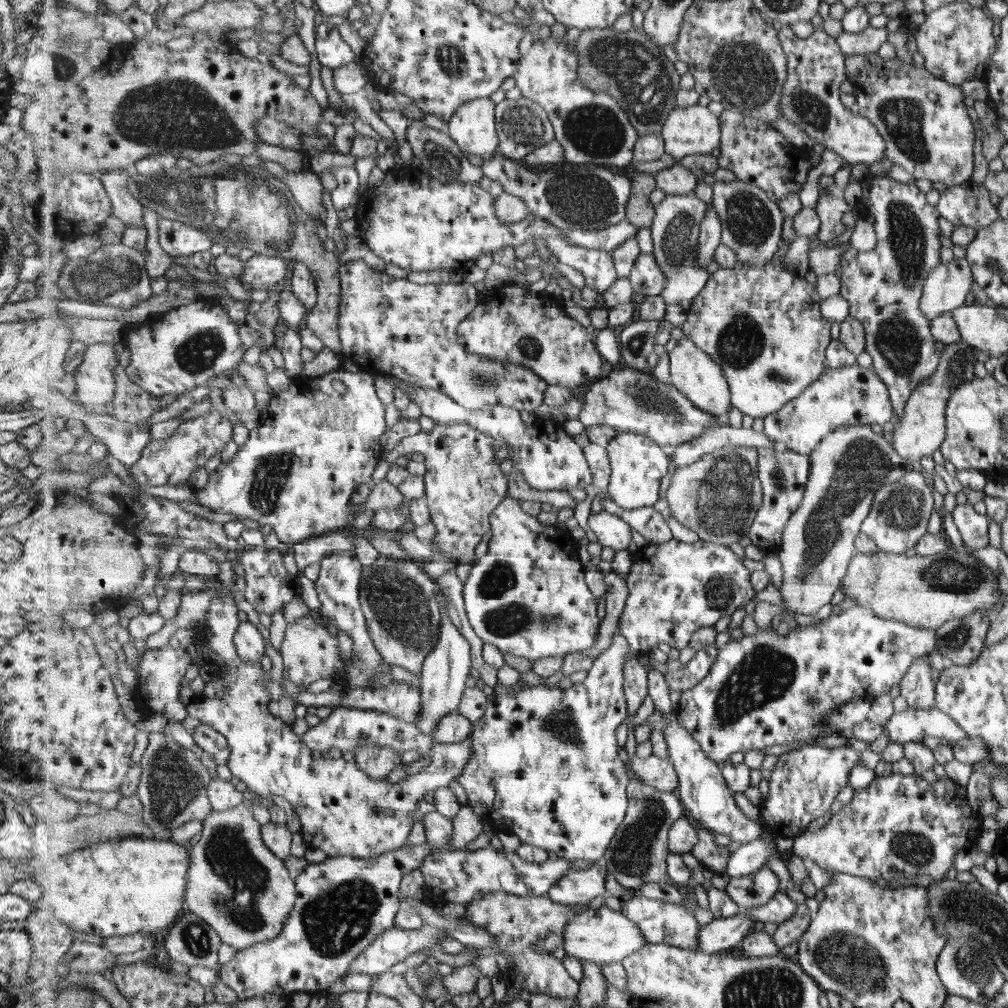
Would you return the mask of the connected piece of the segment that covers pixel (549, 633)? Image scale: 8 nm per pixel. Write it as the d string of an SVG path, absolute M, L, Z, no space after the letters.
M508 497L499 504L498 508L495 508L495 512L491 514L491 534L492 538L487 545L489 552L476 560L464 584L466 612L470 619L471 627L483 640L483 643L497 646L503 653L508 652L515 656L523 656L523 658L532 660L533 662L547 657L565 658L569 656L569 654L583 652L583 650L591 650L591 648L595 647L597 645L602 621L601 618L599 618L599 614L597 614L595 594L591 593L590 586L587 585L586 582L584 565L578 560L578 542L575 541L573 534L556 525L549 526L549 524L543 524L538 517L528 515L527 512L521 508L521 500Z

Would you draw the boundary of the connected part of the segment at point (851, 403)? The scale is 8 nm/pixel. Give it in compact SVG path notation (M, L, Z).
M856 363L839 369L827 368L821 378L806 388L802 395L791 400L777 414L767 416L763 420L763 427L767 437L777 441L784 449L811 456L825 435L843 425L883 426L889 422L889 418L891 410L887 410L887 384L875 370L866 370Z

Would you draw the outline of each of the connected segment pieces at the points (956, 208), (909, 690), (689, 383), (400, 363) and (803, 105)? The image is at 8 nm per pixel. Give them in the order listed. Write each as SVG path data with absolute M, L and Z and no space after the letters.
M972 181L947 186L939 193L934 208L938 209L939 217L951 225L965 226L976 232L999 220L996 207L989 201L987 189L983 184Z
M917 658L917 660L913 660L913 662L911 662L910 668L898 682L899 697L905 700L909 709L929 711L935 708L934 682L930 676L931 670L927 661Z
M683 336L670 355L670 382L677 386L699 410L715 414L719 418L726 418L731 410L732 394L730 384L720 368L693 340Z
M363 259L346 262L340 271L342 299L339 315L342 354L364 373L395 377L423 388L446 393L467 409L499 408L499 404L517 408L521 412L537 410L543 402L549 383L529 367L504 364L489 357L471 353L459 343L458 328L481 302L475 284L440 283L416 284L393 278L383 271L375 272Z
M787 24L782 25L778 35L787 53L787 70L790 72L782 101L784 117L796 123L813 143L835 152L849 166L863 164L869 168L880 163L887 151L882 133L866 116L843 105L841 83L849 80L846 76L848 56L836 38L823 29L815 30L809 38L799 37Z

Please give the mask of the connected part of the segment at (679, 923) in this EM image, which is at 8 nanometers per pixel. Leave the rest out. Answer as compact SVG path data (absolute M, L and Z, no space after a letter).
M643 896L622 902L621 911L643 930L647 944L669 944L699 951L699 932L701 932L701 927L691 911L687 911L687 909L683 909L677 904Z

